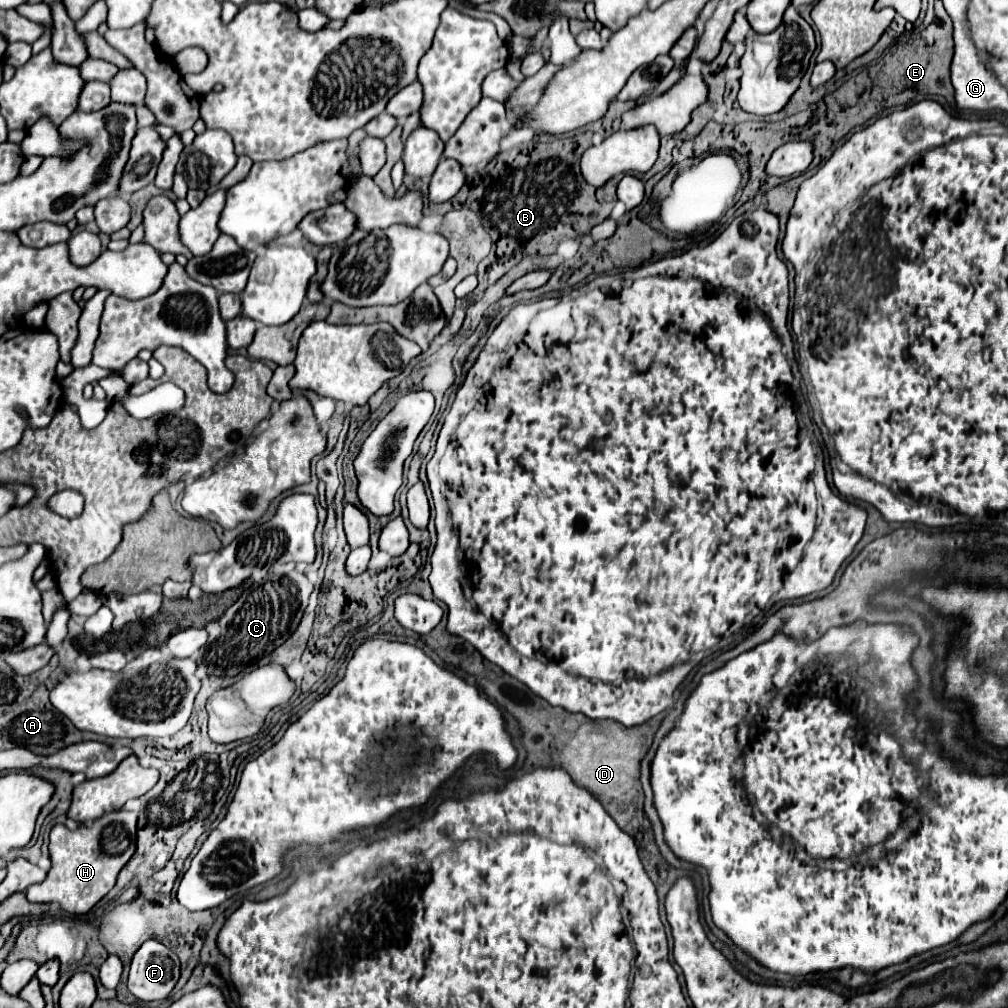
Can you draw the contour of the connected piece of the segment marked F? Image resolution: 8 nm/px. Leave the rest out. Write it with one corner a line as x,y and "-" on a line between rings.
145,941
133,955
129,991
141,1001
165,999
179,981
179,957
161,941

